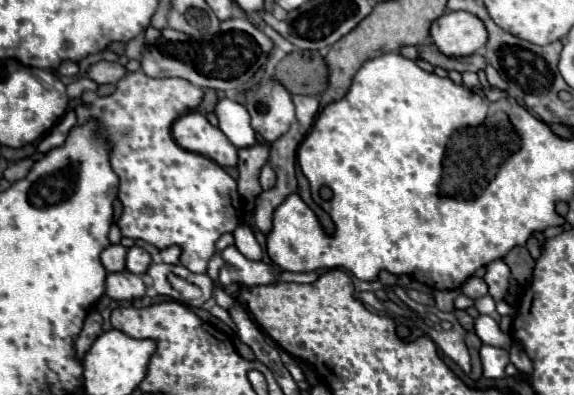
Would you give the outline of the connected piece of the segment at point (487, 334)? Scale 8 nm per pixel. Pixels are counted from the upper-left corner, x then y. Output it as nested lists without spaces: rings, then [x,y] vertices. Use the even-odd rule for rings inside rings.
[[[481,316],[481,318],[475,320],[475,332],[489,346],[497,346],[497,348],[503,348],[503,350],[509,350],[509,346],[511,346],[511,338],[507,334],[503,334],[499,330],[497,322],[489,316]]]

